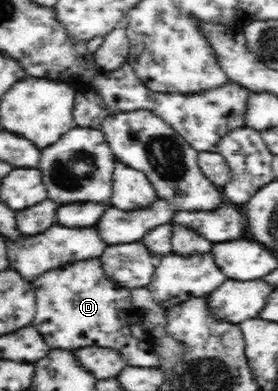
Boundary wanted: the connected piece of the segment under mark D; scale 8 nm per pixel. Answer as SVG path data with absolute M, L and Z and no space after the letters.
M98 259L75 262L47 273L32 282L36 294L36 314L32 326L37 327L38 334L45 339L50 349L77 349L97 346L104 349L116 349L125 360L126 366L155 367L158 358L152 350L150 337L143 329L140 310L130 302L130 289L118 286L118 283L106 279L102 263Z

